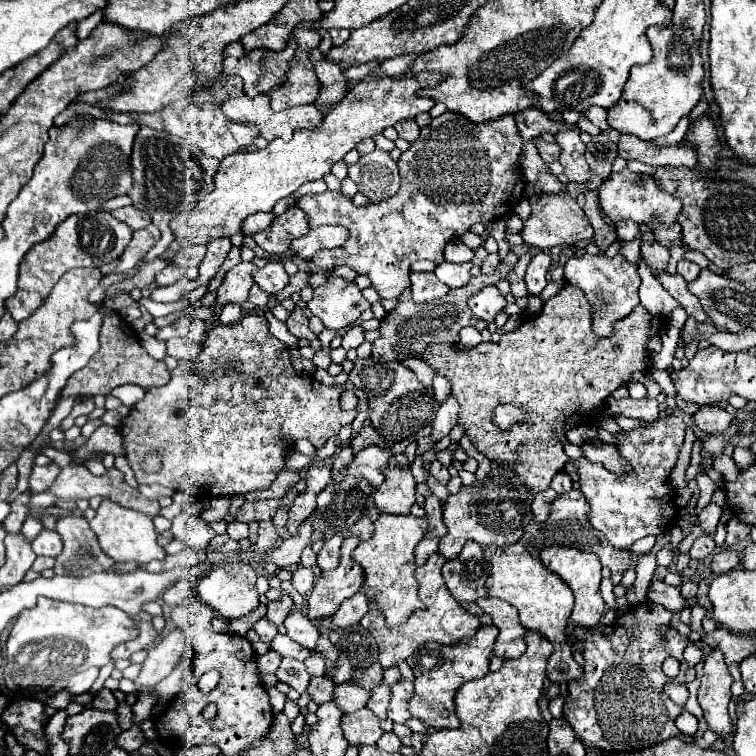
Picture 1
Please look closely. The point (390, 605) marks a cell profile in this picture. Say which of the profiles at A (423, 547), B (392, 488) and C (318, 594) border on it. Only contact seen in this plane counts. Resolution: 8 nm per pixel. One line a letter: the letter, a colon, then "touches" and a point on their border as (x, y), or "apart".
A: touches (414, 549)
B: touches (395, 513)
C: touches (359, 564)

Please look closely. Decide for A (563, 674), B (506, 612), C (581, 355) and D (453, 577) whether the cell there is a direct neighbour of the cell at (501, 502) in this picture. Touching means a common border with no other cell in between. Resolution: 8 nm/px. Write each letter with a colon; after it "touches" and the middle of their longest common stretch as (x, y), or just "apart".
A: touches (503, 545)
B: apart
C: touches (516, 473)
D: touches (462, 548)

